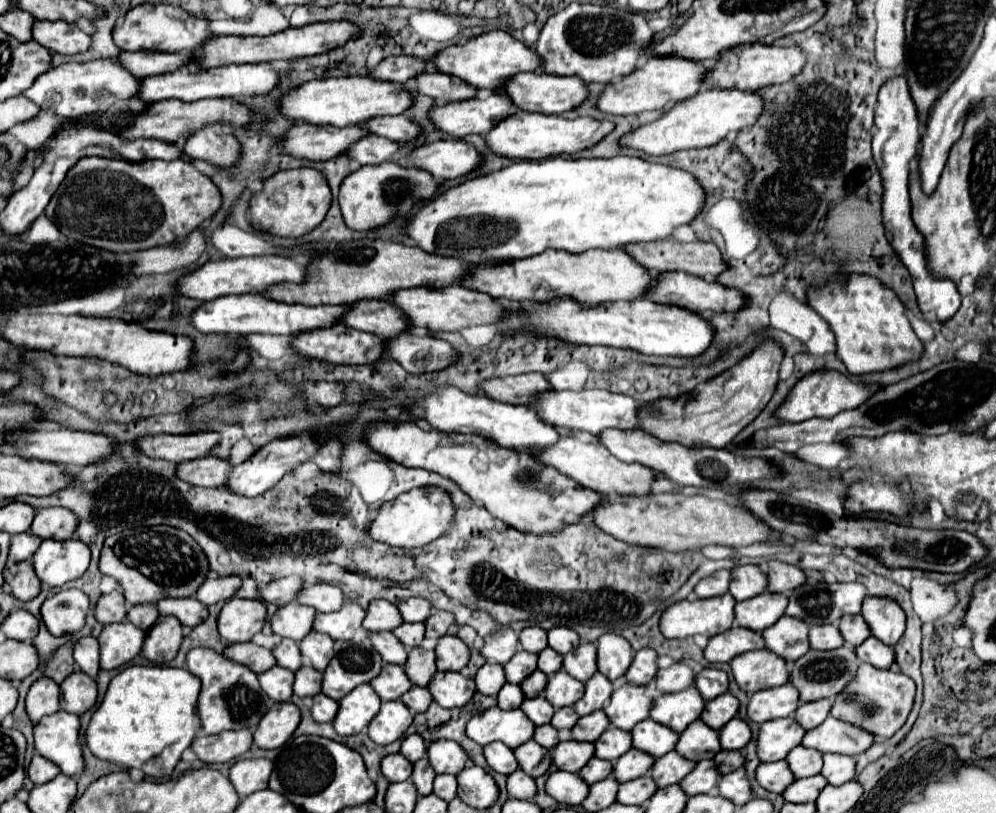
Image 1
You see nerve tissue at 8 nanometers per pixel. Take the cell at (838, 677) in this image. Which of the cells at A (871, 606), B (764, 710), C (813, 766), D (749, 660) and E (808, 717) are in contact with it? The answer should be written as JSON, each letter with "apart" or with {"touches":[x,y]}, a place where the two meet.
{"A":"apart","B":{"touches":[796,690]},"C":"apart","D":{"touches":[788,672]},"E":{"touches":[816,700]}}

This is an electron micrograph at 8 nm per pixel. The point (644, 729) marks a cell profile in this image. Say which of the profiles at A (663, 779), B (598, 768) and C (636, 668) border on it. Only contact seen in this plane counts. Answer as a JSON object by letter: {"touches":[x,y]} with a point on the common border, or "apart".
{"A":{"touches":[665,754]},"B":"apart","C":"apart"}

